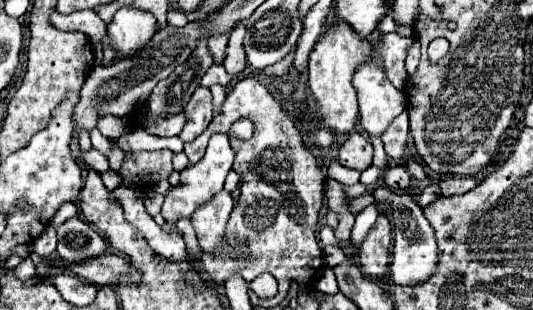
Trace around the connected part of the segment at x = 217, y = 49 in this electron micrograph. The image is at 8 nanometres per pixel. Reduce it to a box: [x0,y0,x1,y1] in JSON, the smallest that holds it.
[208,36,228,64]

